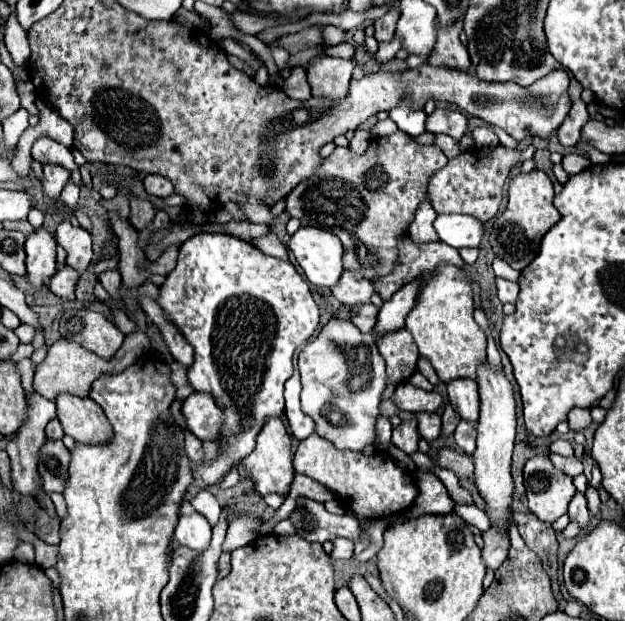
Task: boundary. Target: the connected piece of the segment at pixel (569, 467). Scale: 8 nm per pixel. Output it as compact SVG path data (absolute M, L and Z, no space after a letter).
M550 455L552 463L556 465L556 469L564 471L566 475L570 477L576 477L576 475L582 475L582 463L576 459L576 457L562 457L562 455Z

